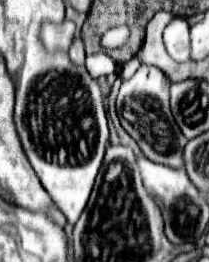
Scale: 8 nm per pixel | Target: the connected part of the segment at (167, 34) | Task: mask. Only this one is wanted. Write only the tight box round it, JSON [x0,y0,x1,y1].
[164,19,190,63]

